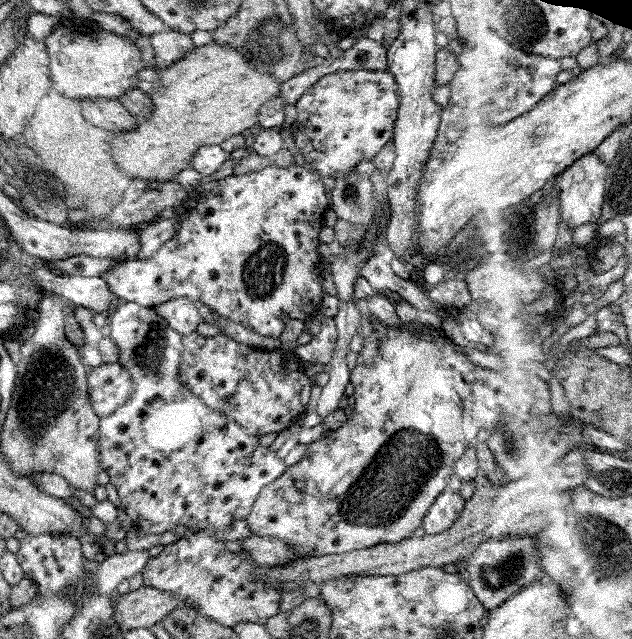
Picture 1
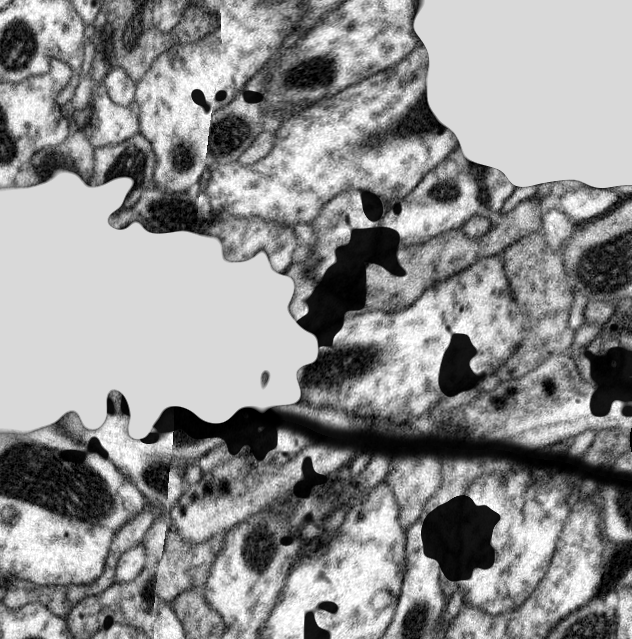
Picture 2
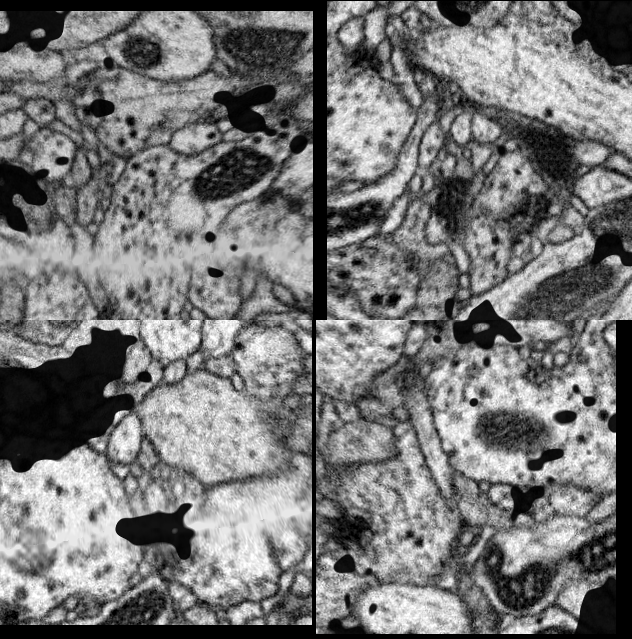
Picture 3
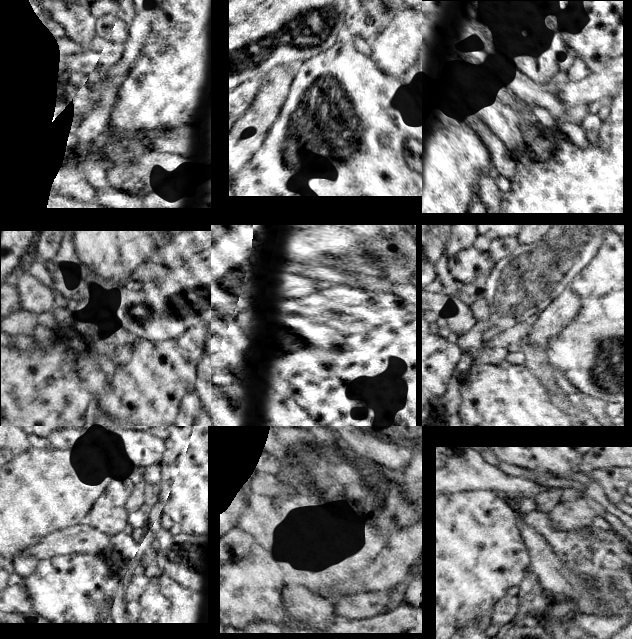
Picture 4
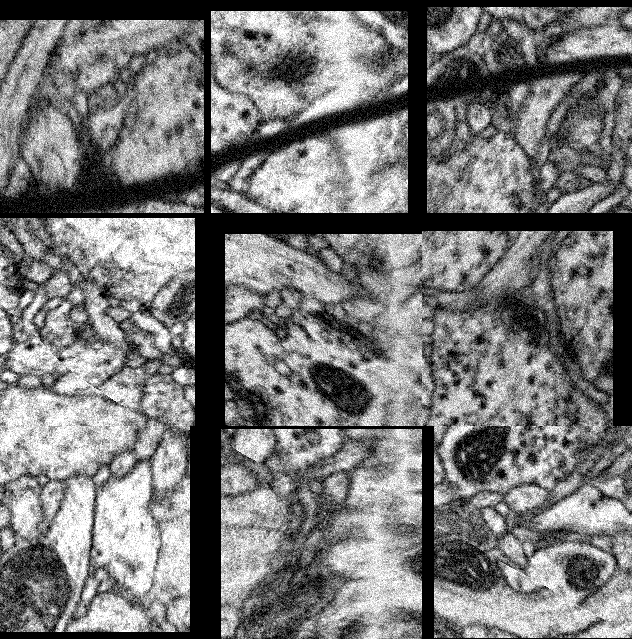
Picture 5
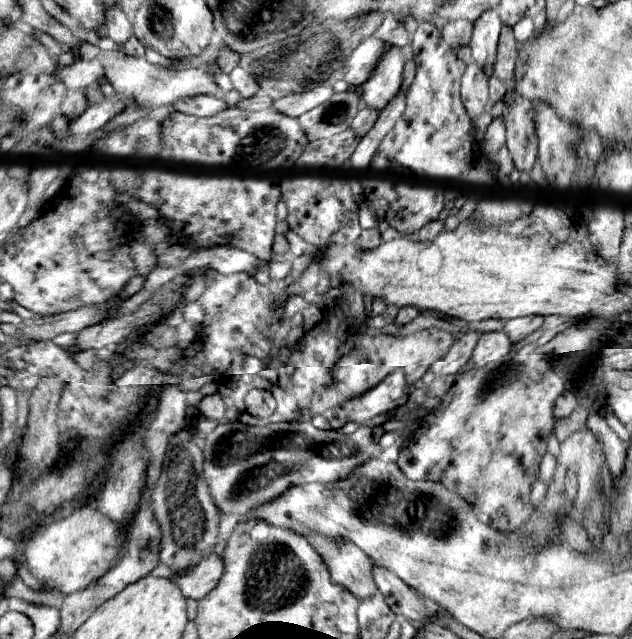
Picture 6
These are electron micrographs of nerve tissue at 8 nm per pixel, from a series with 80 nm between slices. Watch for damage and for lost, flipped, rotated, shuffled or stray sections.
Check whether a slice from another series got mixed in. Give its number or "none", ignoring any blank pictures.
2

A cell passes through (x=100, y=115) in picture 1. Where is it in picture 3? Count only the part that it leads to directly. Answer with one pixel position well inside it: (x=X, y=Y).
(x=138, y=360)

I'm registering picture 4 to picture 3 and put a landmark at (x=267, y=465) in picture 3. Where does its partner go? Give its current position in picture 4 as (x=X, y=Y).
(x=11, y=533)

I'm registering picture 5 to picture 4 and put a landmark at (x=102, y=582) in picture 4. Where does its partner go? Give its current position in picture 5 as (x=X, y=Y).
(x=120, y=349)

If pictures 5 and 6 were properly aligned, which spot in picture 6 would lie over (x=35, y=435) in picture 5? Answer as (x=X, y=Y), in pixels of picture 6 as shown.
(x=598, y=45)

